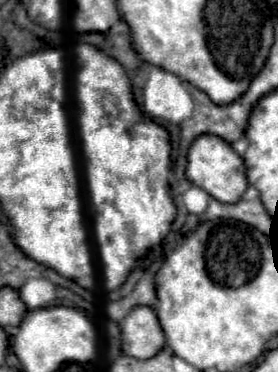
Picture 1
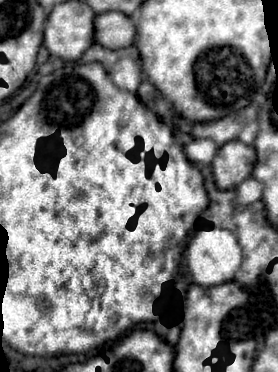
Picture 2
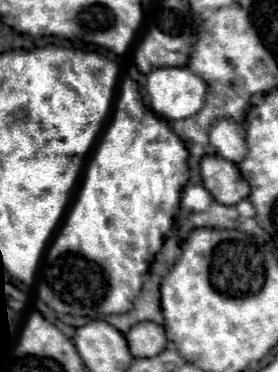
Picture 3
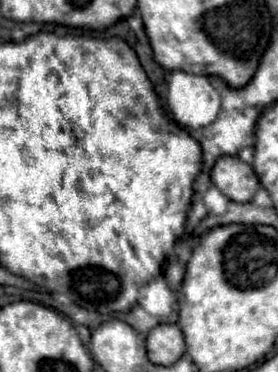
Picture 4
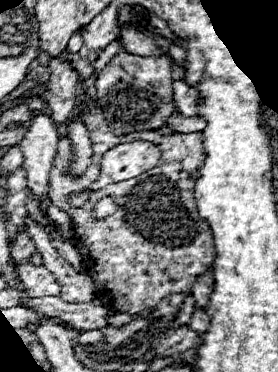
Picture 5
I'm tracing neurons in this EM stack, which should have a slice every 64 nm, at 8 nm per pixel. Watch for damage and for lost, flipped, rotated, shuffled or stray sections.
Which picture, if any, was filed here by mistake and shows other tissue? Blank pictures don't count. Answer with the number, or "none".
5

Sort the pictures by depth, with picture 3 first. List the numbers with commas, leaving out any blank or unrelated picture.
3, 2, 4, 1

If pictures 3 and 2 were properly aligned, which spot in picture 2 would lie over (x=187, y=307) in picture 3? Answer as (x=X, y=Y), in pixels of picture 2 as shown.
(x=161, y=50)

